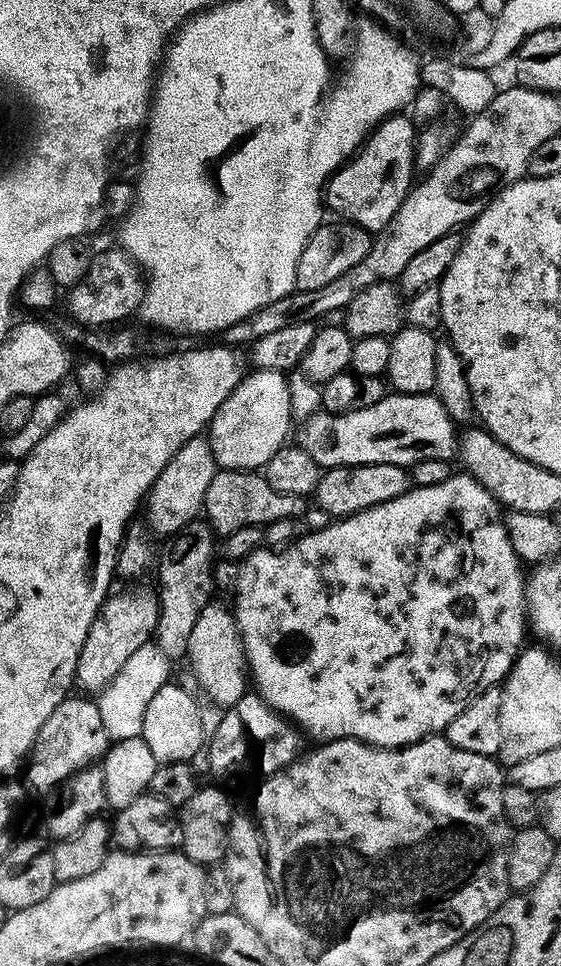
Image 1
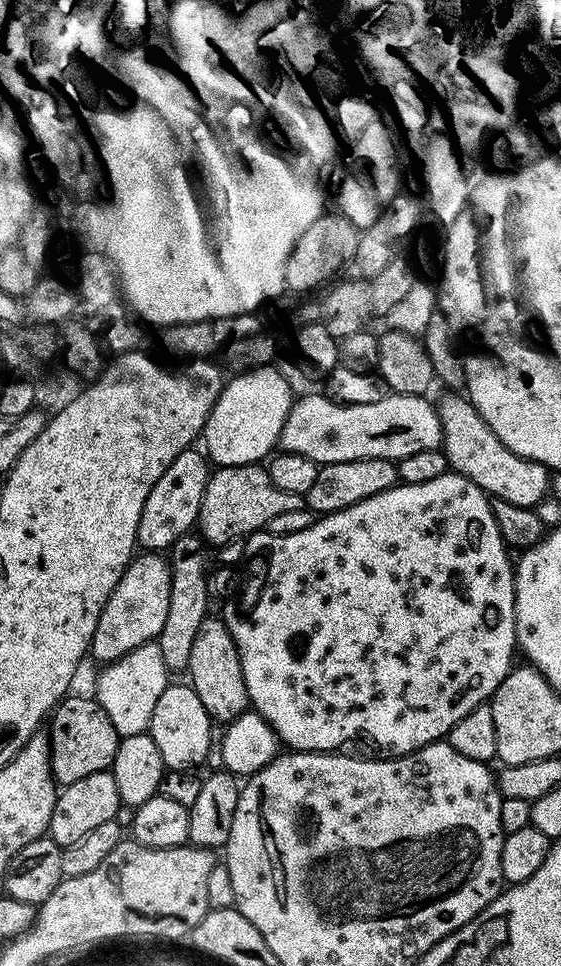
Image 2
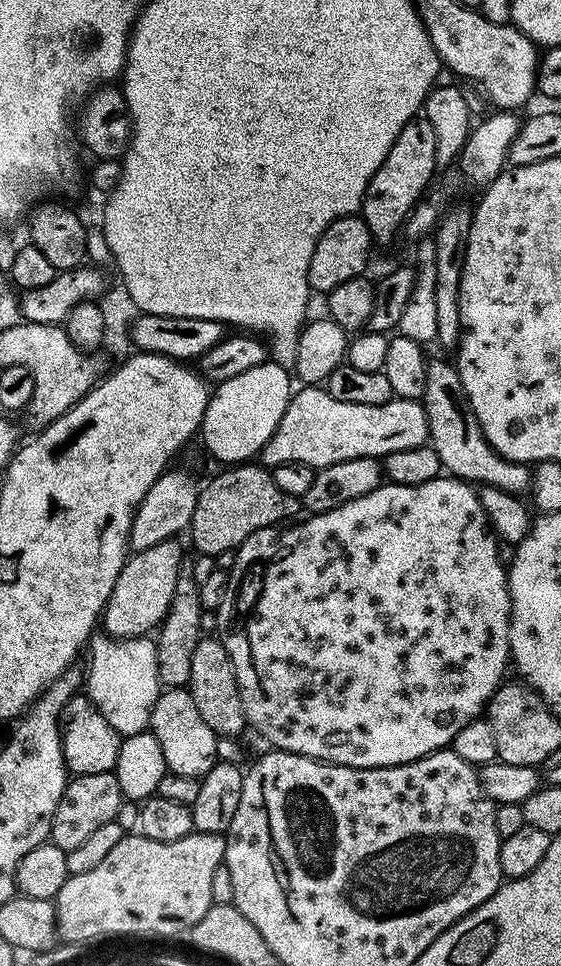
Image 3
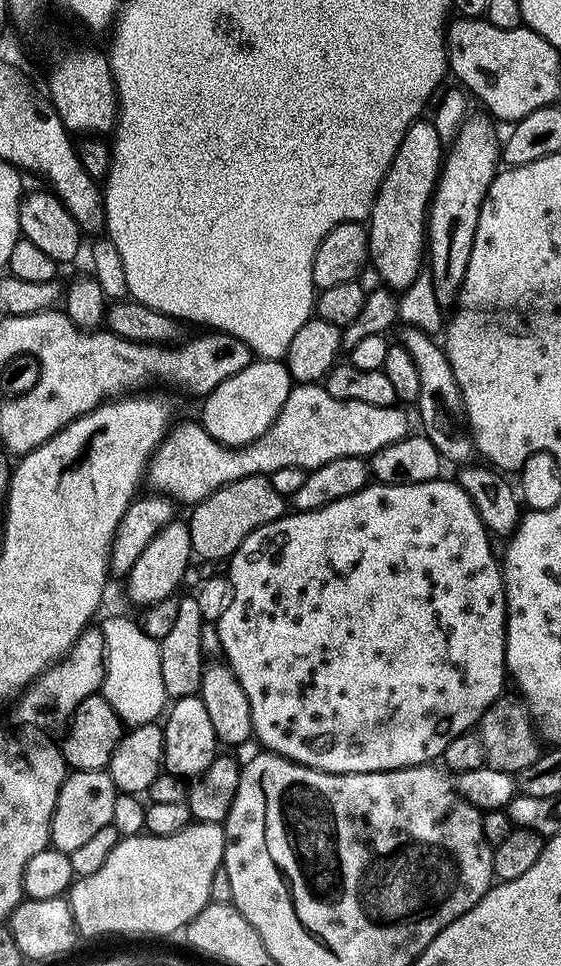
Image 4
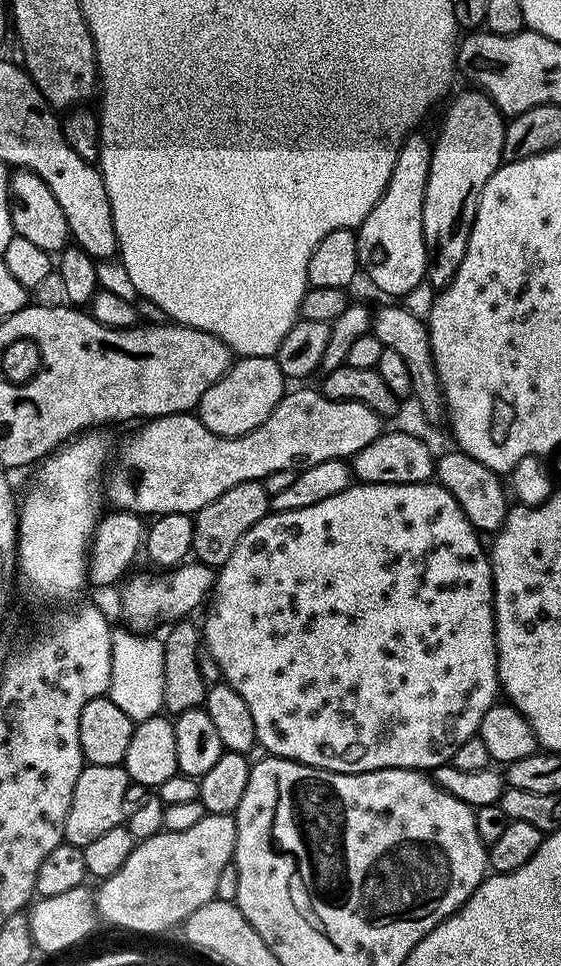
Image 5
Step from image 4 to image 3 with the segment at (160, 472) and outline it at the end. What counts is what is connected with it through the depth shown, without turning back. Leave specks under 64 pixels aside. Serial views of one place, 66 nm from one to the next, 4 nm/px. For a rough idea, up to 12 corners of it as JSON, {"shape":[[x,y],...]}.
{"shape":[[293,391],[258,460],[319,470],[421,447],[419,400]]}

